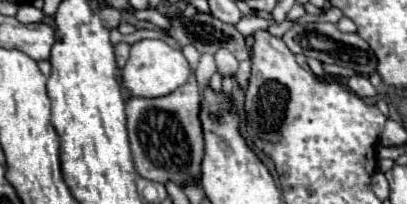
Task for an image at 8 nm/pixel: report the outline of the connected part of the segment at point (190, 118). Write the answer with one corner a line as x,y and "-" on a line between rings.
188,44
182,47
192,74
185,86
179,86
173,94
161,98
129,98
125,112
127,112
127,132
131,154
135,162
135,170
139,176
153,180
153,182
175,182
177,186
189,186
201,174
201,158
203,158
203,132
199,124
199,102
201,92
195,80
195,69
200,54
197,49

